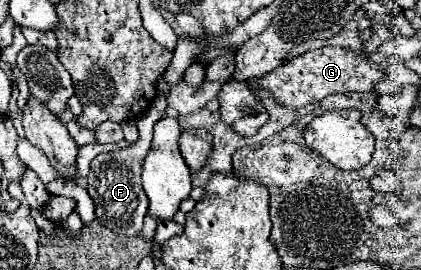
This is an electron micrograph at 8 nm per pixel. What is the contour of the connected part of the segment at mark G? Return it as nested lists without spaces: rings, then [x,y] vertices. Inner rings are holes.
[[[373,18],[370,20],[373,34],[364,43],[360,53],[356,53],[352,49],[344,49],[344,47],[332,47],[332,45],[302,53],[302,55],[290,59],[288,63],[276,67],[274,71],[264,73],[262,77],[258,77],[256,85],[252,85],[252,91],[258,97],[260,97],[262,91],[270,93],[272,99],[278,105],[286,107],[288,111],[298,111],[298,109],[302,109],[306,105],[322,101],[328,95],[334,95],[334,93],[350,93],[350,91],[378,93],[376,91],[376,83],[382,81],[386,77],[386,73],[380,69],[378,63],[370,61],[366,55],[374,53],[380,44],[393,36],[384,24]]]

